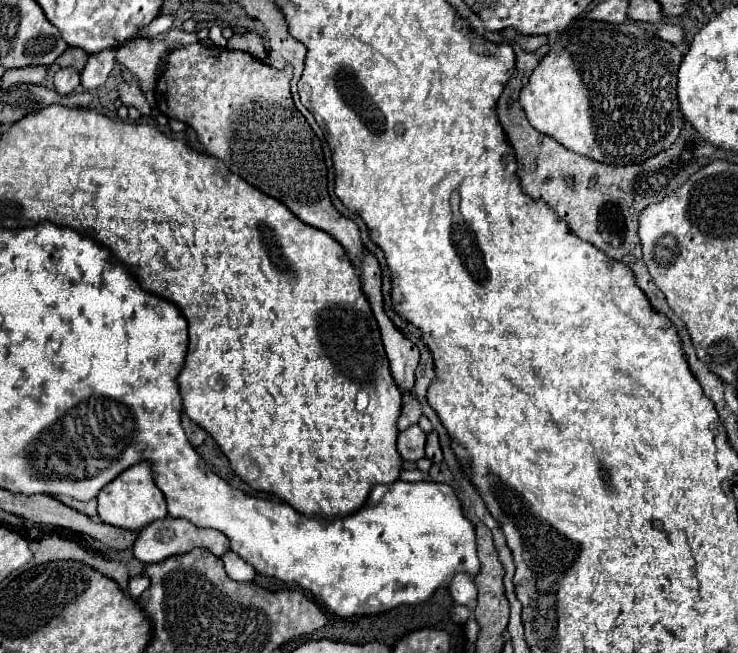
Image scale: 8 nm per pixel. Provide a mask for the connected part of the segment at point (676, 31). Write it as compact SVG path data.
M665 24L659 28L659 36L663 40L669 40L671 44L679 44L681 38L683 38L683 28L675 26L675 24Z

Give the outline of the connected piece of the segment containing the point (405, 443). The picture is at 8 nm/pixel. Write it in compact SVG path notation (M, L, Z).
M415 424L397 436L397 450L403 460L417 462L425 456L425 432Z

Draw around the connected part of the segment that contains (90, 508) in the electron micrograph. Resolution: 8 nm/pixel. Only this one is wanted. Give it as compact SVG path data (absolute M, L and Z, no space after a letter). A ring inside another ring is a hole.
M57 496L57 500L63 500L63 504L87 514L87 516L95 516L97 514L97 500L91 500L91 502L79 502L79 500L73 500L73 498L67 498L67 496Z

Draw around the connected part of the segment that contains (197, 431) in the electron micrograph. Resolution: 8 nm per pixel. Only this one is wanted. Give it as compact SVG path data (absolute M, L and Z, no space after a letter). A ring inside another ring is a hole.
M187 414L181 416L181 424L183 424L183 430L185 430L189 442L191 442L193 446L201 446L203 440L207 438L207 432L205 432L201 426L197 426L197 424L187 416Z

